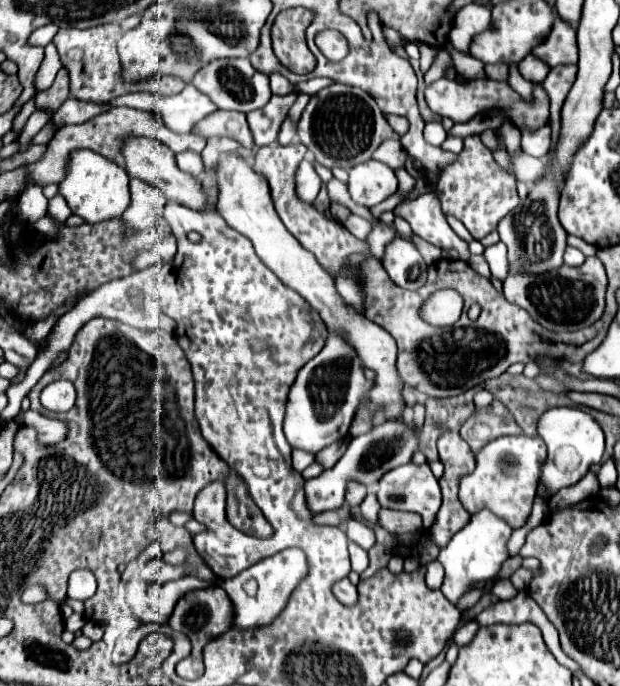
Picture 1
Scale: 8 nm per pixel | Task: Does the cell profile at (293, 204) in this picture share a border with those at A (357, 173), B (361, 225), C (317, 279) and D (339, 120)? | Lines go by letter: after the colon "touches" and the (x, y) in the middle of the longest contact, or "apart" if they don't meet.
A: apart
B: touches (354, 235)
C: touches (284, 224)
D: touches (304, 146)

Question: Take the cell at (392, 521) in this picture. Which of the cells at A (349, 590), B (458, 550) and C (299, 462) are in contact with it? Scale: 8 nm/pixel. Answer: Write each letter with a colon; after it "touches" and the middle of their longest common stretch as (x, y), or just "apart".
A: apart
B: apart
C: apart

